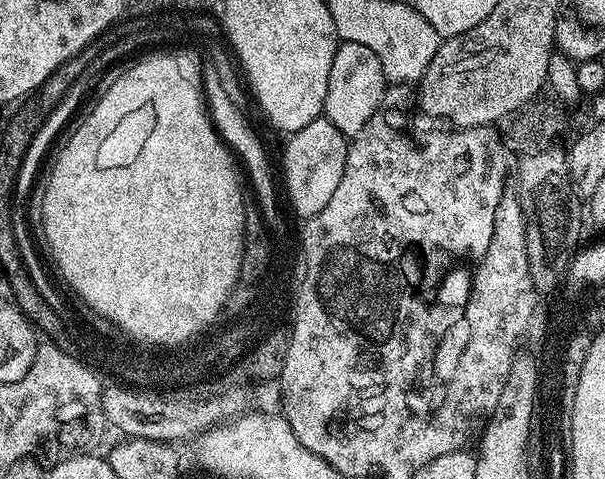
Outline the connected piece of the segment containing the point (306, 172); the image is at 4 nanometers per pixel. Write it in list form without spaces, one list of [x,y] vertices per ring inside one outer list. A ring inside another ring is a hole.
[[[319,118],[308,122],[300,131],[293,133],[286,144],[286,153],[282,156],[282,172],[286,175],[286,192],[288,200],[297,205],[301,212],[309,217],[320,214],[328,206],[336,186],[340,186],[340,177],[344,175],[348,137],[332,122]]]

